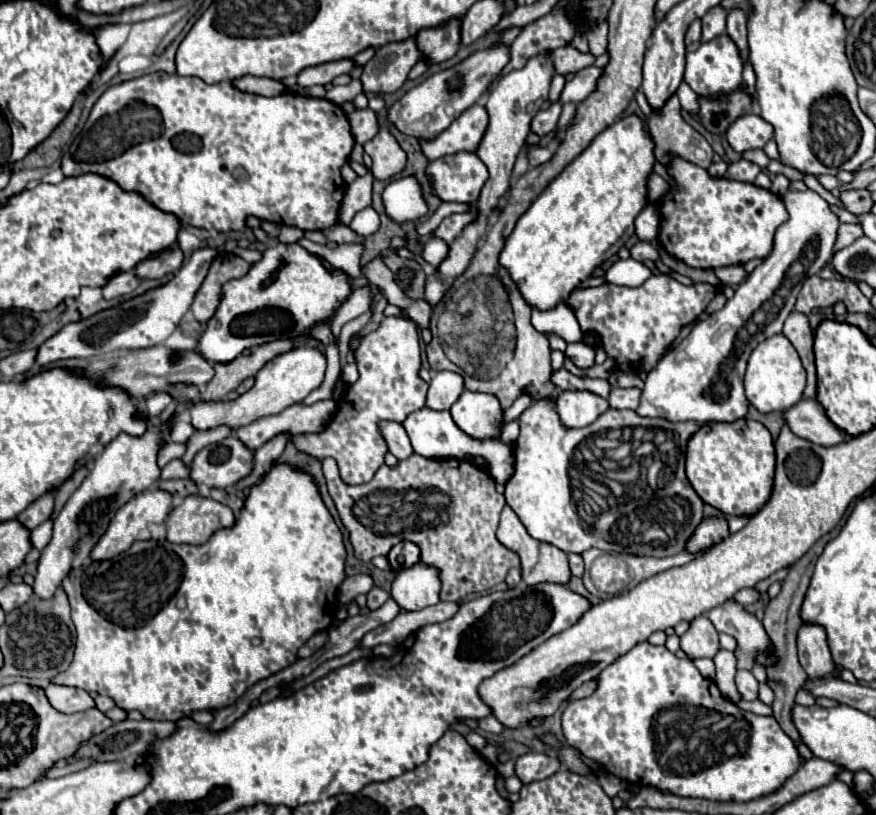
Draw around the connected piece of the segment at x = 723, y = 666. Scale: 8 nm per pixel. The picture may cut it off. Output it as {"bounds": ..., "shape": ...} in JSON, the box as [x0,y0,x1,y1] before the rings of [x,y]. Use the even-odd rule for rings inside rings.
{"bounds":[713,650,739,702],"shape":[[[719,650],[713,660],[715,660],[715,666],[717,666],[715,684],[719,686],[719,690],[723,692],[723,696],[727,700],[737,702],[739,700],[739,692],[735,688],[735,662],[737,662],[737,658],[729,656],[729,654],[721,656],[721,650]]]}

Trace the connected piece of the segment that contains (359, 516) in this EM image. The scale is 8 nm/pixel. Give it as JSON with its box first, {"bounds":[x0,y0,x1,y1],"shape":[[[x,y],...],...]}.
{"bounds":[323,454,519,600],"shape":[[[411,454],[405,460],[399,460],[395,466],[383,464],[371,482],[349,486],[341,480],[337,466],[333,460],[323,462],[323,472],[327,478],[329,494],[339,510],[339,516],[349,530],[355,556],[363,562],[375,556],[387,556],[389,550],[399,540],[409,540],[419,546],[423,552],[423,564],[429,564],[439,570],[441,580],[441,600],[463,600],[471,594],[479,594],[489,590],[505,580],[507,572],[519,566],[519,558],[515,552],[501,546],[495,538],[495,530],[499,526],[499,514],[505,506],[503,494],[495,490],[495,480],[489,472],[477,468],[467,460],[447,458],[447,460],[431,460],[419,454]]]}

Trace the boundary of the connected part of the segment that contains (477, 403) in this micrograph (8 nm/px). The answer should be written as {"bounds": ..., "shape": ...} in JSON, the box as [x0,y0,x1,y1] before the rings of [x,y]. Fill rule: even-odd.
{"bounds":[451,390,503,440],"shape":[[[465,390],[451,406],[453,422],[475,440],[499,440],[503,422],[503,408],[493,394]]]}

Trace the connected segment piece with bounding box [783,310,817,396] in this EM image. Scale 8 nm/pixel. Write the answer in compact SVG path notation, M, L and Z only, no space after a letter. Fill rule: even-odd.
M793 310L789 314L789 318L785 320L783 326L783 334L791 340L791 344L797 348L803 366L807 370L807 388L805 388L805 396L815 396L815 384L817 384L817 376L815 376L815 354L813 354L813 332L809 326L809 318L797 310Z

